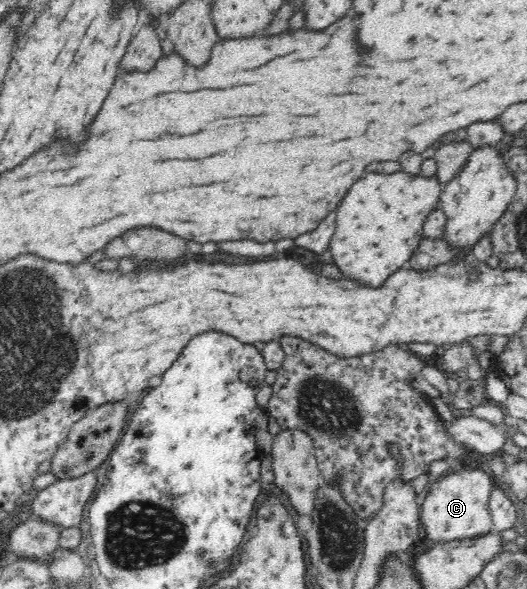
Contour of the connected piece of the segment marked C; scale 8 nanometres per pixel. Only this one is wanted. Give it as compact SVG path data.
M482 467L452 469L432 480L432 485L420 506L422 536L435 543L477 538L492 531L489 494L494 488L491 477Z

